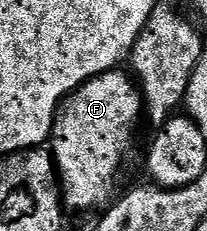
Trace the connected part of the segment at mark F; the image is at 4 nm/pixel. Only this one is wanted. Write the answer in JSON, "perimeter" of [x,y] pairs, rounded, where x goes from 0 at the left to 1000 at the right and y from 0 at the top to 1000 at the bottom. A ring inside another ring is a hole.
{"perimeter":[[[551,294],[435,338],[329,407],[271,476],[242,658],[271,701],[314,909],[425,922],[546,866],[560,762],[657,610],[657,537],[705,489],[671,364],[614,312],[580,312],[575,294]]]}

